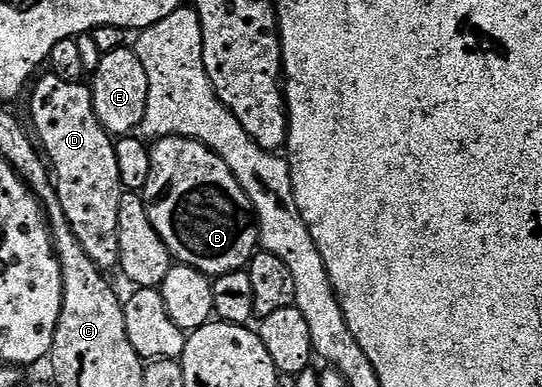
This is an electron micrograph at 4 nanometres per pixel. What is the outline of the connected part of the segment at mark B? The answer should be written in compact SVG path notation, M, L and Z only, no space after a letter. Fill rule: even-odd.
M161 136L150 145L150 150L149 182L145 182L141 195L149 222L153 222L153 230L161 234L172 257L178 263L204 272L208 278L244 271L260 247L259 219L250 200L244 197L233 170L229 170L229 166L225 166L223 159L213 150L184 136Z

